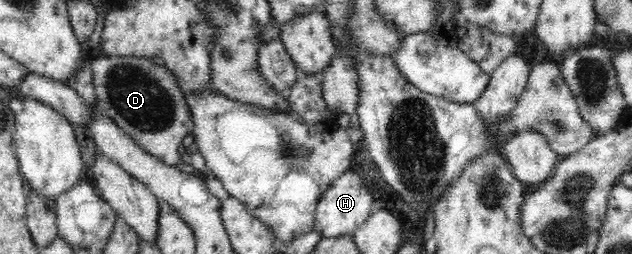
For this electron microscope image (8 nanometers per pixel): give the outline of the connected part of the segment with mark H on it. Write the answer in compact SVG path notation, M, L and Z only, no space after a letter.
M349 170L345 171L342 177L339 177L331 185L331 188L324 193L321 201L318 202L314 216L315 232L322 234L323 238L353 235L358 227L363 225L371 215L375 200L372 192L362 183L358 174Z

